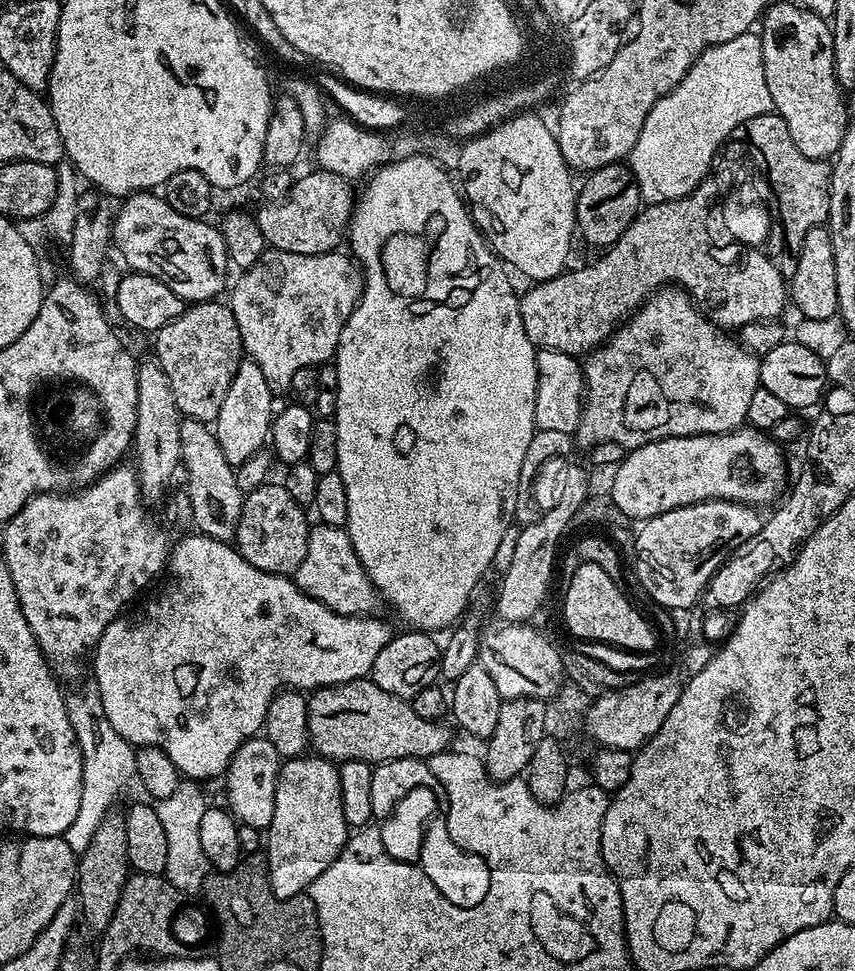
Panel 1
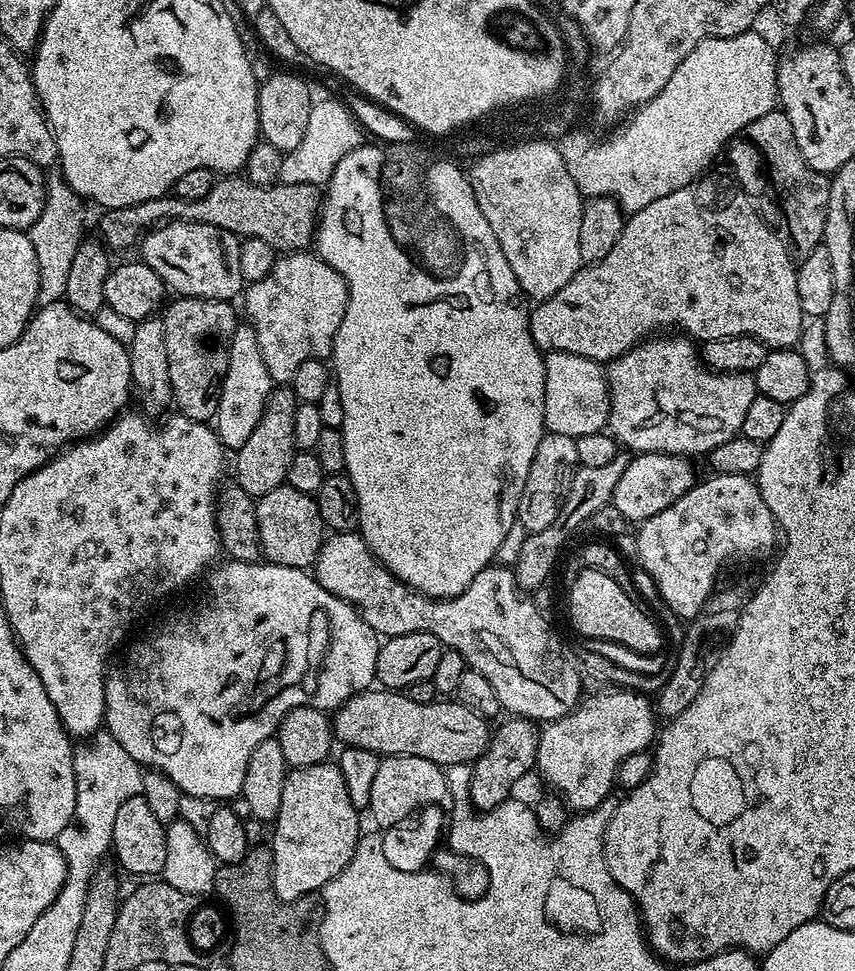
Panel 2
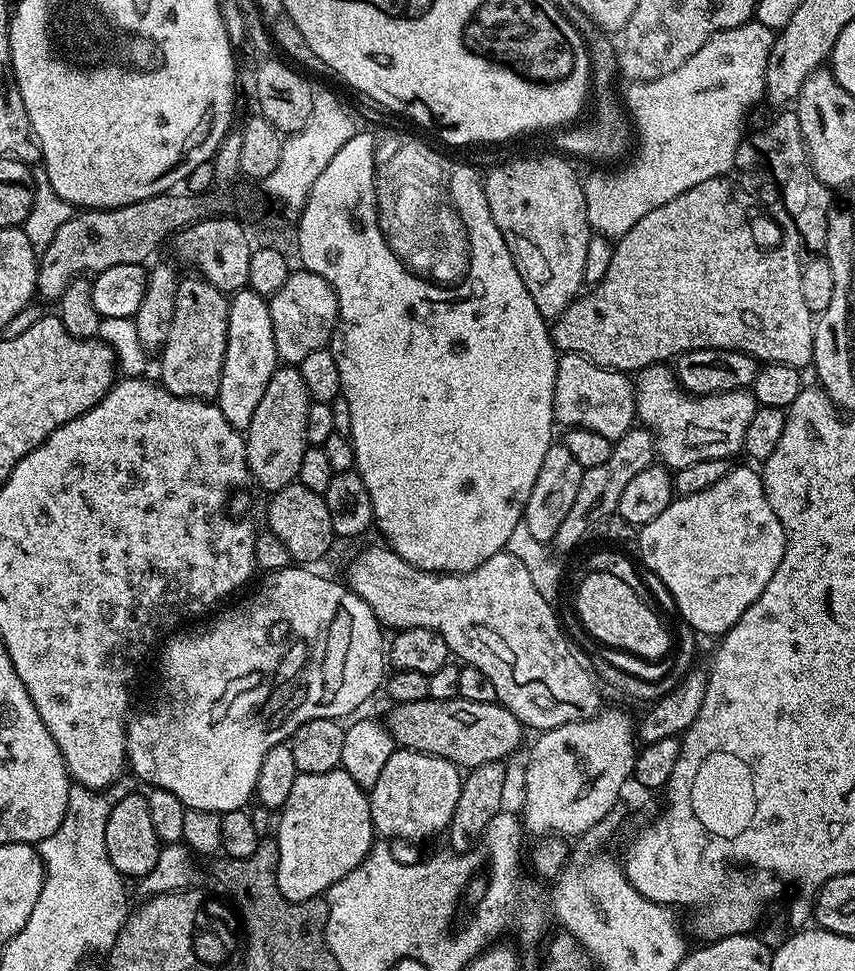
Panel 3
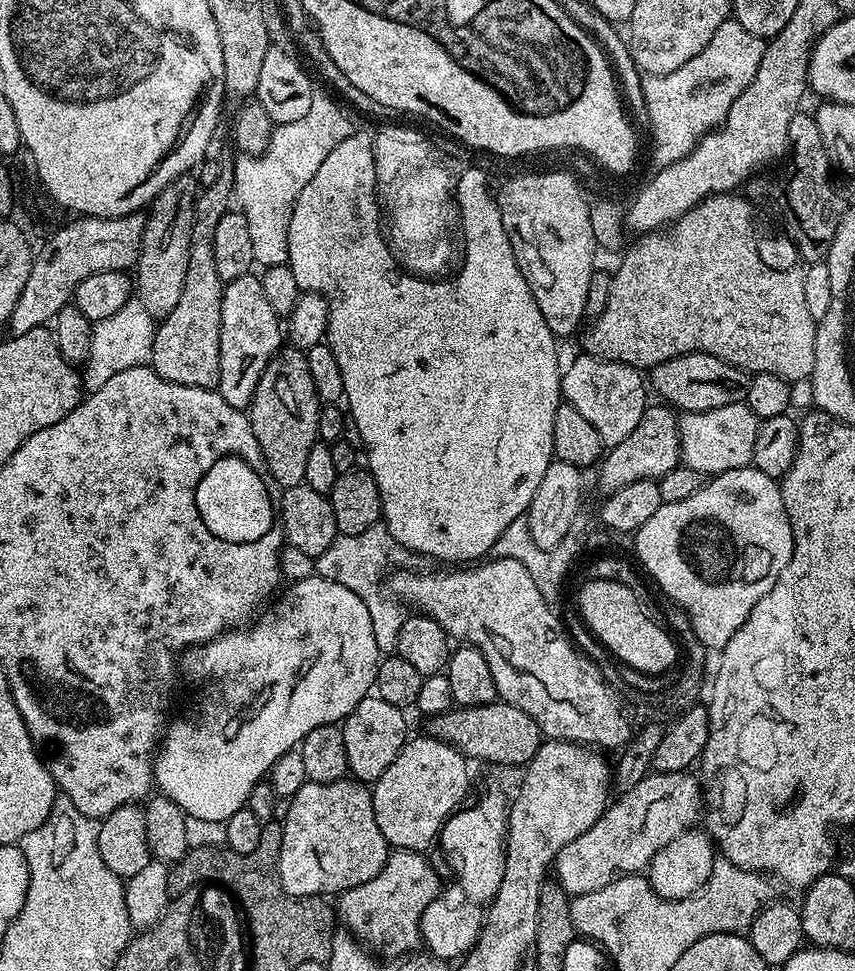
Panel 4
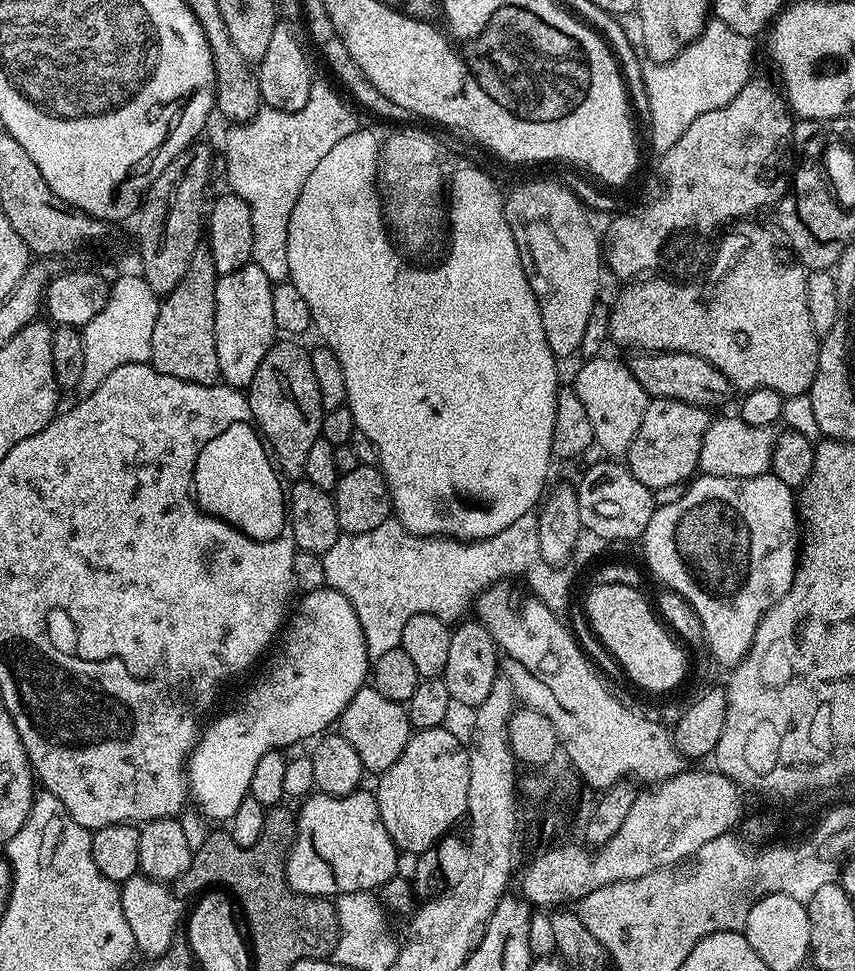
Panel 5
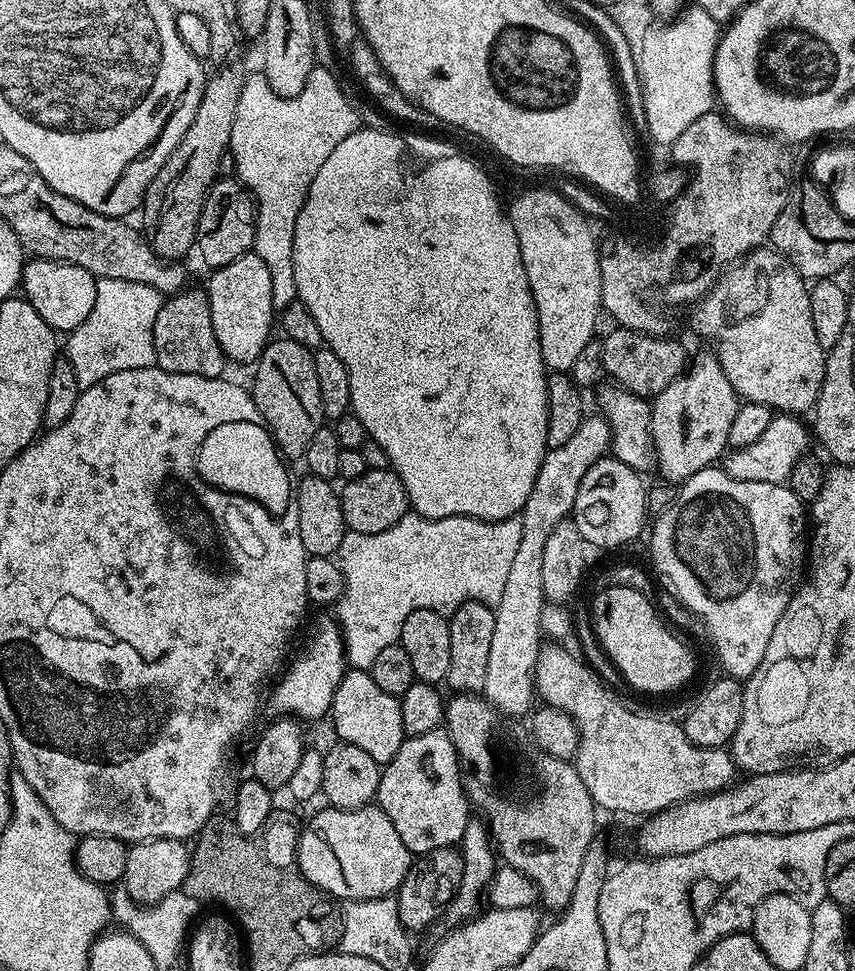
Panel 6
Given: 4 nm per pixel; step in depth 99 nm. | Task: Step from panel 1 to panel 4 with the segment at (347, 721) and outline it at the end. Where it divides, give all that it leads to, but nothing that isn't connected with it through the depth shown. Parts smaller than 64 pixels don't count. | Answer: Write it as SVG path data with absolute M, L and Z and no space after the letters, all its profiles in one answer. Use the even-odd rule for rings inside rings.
M503 702L443 712L431 717L427 724L427 735L454 746L472 762L485 760L488 764L527 766L534 758L534 754L538 754L542 743L538 722L534 722L530 714Z

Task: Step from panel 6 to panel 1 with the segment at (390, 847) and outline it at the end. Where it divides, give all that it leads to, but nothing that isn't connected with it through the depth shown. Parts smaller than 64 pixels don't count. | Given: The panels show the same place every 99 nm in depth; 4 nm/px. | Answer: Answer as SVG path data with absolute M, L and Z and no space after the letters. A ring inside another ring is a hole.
M315 754L285 759L274 790L274 818L266 829L268 881L272 893L279 900L307 893L314 878L338 858L349 835L346 814L342 814L339 767Z

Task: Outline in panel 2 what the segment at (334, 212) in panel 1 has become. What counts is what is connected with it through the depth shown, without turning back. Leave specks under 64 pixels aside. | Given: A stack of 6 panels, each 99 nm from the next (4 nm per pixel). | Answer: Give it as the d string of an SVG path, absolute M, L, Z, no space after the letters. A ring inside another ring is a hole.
M228 174L217 179L210 194L206 198L197 200L183 200L175 194L159 196L150 202L138 202L129 208L110 208L103 213L100 220L100 232L103 243L109 249L128 248L137 243L144 233L170 220L192 220L195 224L213 224L222 230L230 230L241 238L262 238L262 242L270 242L270 246L284 254L291 254L297 250L304 250L313 243L316 235L316 225L320 218L322 192L314 184L286 184L277 182L268 188L252 184L247 178L236 174Z

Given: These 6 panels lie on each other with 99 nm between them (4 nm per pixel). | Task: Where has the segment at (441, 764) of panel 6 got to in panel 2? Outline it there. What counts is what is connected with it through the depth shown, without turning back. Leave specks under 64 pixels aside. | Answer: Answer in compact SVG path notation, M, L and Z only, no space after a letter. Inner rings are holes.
M385 756L378 766L378 775L370 786L370 802L367 811L372 812L372 820L381 824L381 829L392 828L411 821L421 809L431 804L447 805L450 797L445 769L426 758L409 756Z

